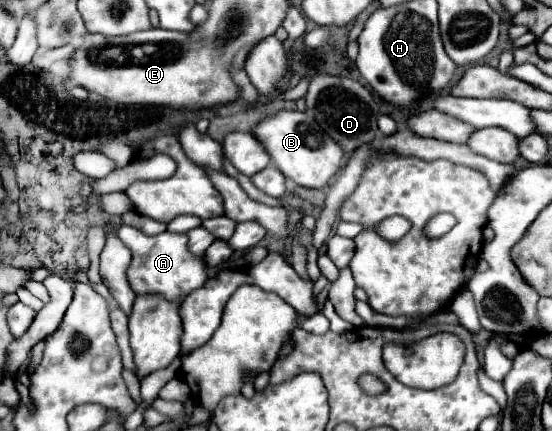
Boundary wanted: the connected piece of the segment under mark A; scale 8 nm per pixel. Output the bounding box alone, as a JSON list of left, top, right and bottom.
[119,224,207,302]

